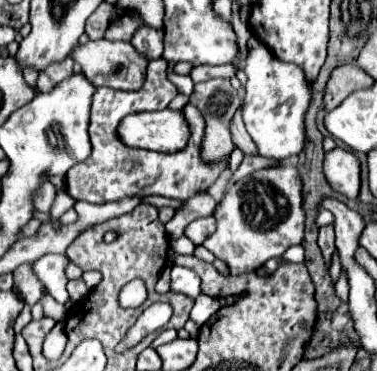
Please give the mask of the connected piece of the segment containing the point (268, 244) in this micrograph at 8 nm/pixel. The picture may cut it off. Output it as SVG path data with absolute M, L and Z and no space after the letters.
M279 165L255 171L237 181L215 207L217 231L205 239L205 247L229 265L233 275L255 271L269 259L281 257L291 245L303 241L305 213L301 209L301 177L295 167Z

